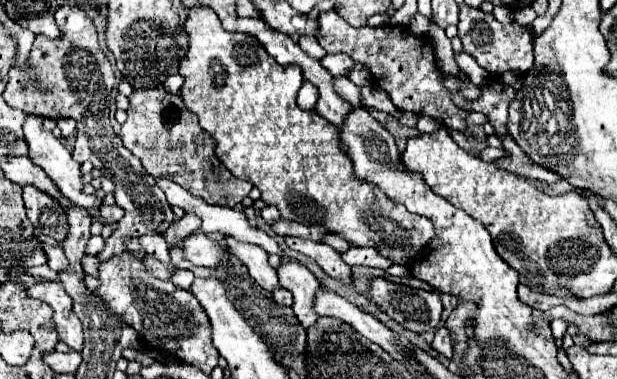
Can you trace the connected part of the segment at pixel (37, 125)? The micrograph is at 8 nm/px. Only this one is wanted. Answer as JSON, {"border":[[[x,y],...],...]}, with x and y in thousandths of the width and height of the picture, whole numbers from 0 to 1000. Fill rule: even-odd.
{"border":[[[42,303],[42,319],[39,319],[39,367],[45,377],[45,414],[52,420],[52,430],[71,446],[71,456],[91,483],[91,493],[97,499],[97,509],[107,525],[113,525],[120,541],[136,546],[136,551],[149,551],[149,546],[159,546],[165,536],[162,525],[133,509],[130,430],[117,420],[117,404],[100,383],[100,372],[94,361],[88,361],[81,346],[71,340],[71,309],[65,309],[65,303]]]}

